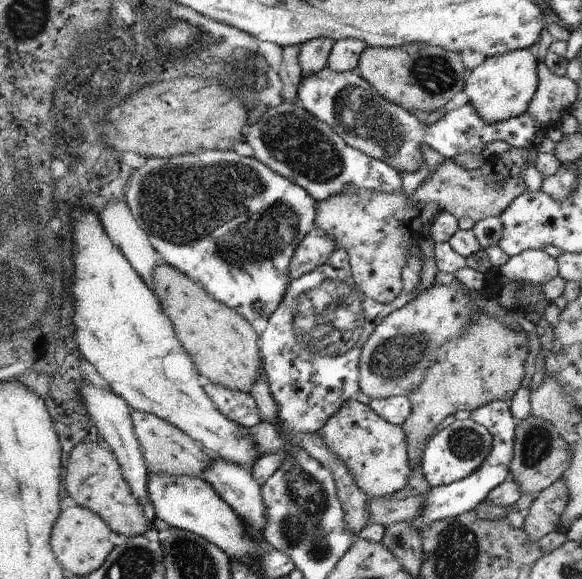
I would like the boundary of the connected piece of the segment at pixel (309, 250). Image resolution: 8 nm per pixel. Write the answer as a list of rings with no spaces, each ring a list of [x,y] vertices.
[[[317,226],[312,228],[293,256],[288,272],[290,280],[312,272],[320,264],[326,263],[335,249],[334,240],[330,240],[330,236],[324,230],[320,230]]]

